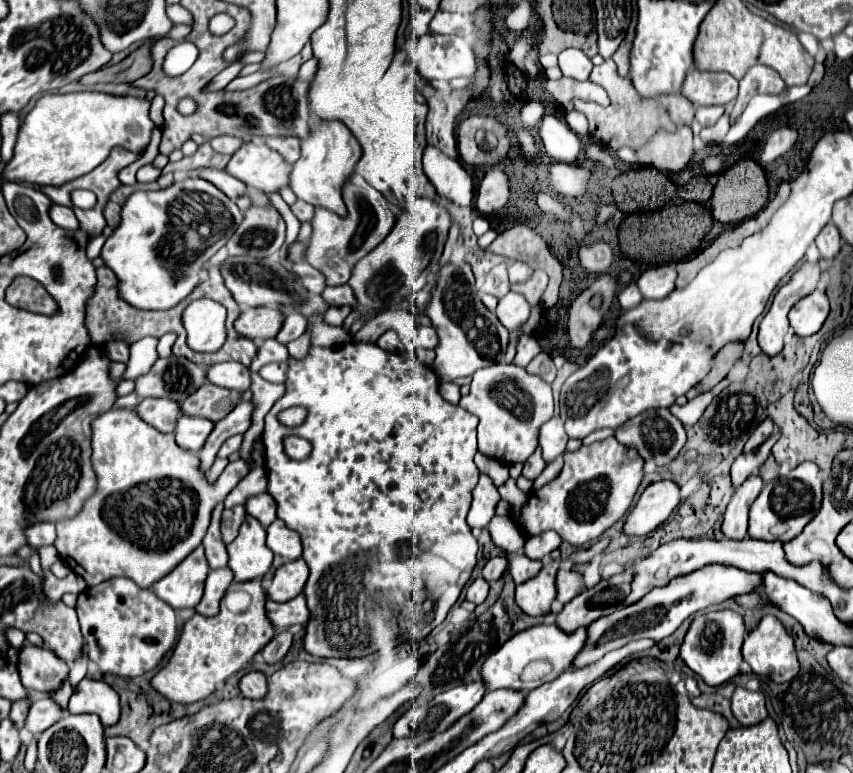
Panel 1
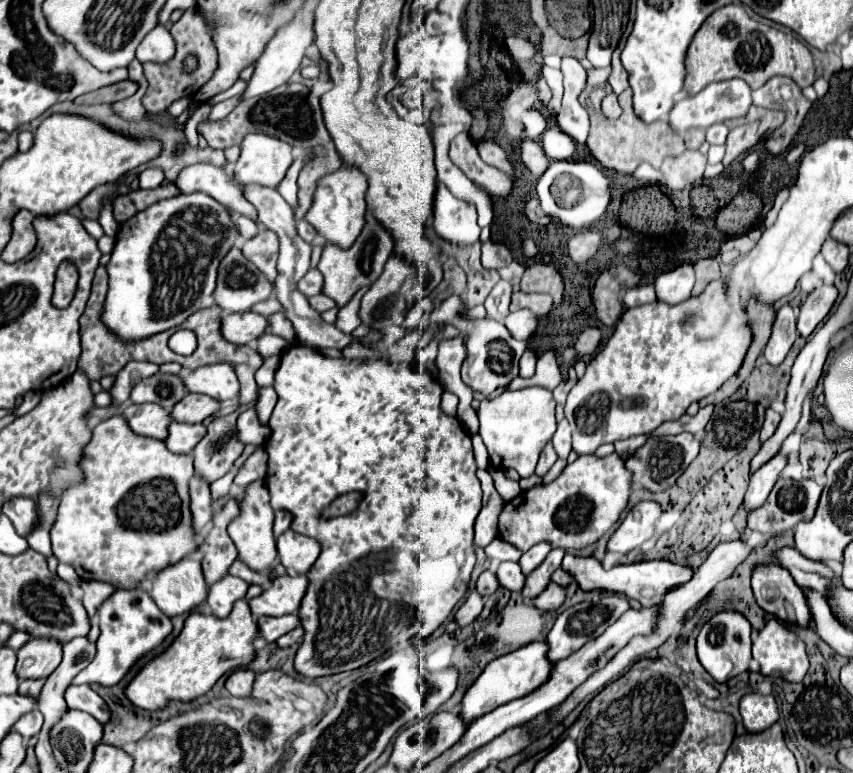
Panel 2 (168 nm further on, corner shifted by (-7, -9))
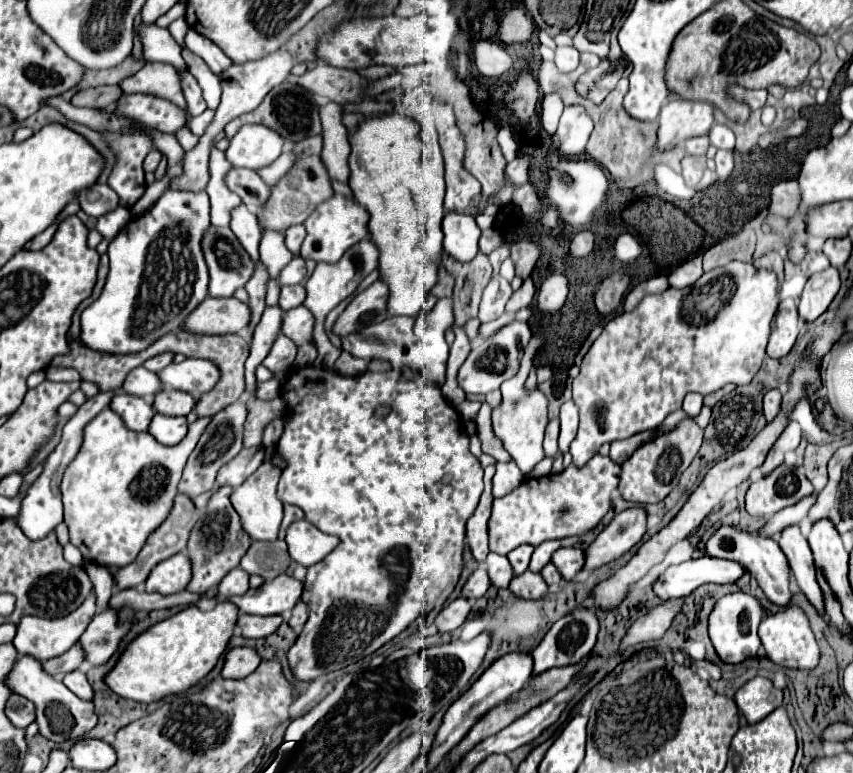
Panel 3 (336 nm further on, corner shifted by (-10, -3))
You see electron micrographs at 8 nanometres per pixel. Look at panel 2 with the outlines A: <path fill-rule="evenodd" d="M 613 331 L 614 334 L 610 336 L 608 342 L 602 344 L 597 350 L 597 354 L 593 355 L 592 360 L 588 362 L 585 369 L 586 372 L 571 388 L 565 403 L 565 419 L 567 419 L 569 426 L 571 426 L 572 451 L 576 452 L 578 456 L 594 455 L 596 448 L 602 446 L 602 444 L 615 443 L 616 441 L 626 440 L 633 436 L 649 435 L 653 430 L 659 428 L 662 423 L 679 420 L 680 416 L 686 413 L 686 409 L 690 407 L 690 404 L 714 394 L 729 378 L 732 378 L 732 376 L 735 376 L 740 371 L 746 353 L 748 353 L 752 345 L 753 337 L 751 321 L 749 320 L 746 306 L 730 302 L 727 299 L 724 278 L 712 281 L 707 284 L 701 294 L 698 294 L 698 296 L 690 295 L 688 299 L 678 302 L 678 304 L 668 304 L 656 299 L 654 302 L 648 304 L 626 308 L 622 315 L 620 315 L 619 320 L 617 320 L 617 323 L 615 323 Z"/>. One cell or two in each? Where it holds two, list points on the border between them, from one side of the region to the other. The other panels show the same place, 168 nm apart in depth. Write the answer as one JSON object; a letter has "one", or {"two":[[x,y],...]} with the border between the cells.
{"A":"one"}

